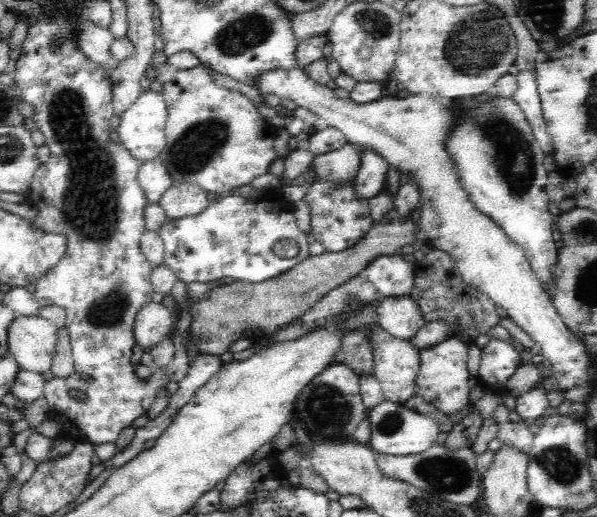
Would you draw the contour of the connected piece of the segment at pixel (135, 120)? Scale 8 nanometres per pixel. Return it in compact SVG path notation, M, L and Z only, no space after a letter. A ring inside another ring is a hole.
M143 90L139 98L120 117L121 124L115 129L114 137L134 159L141 163L147 162L157 158L164 151L168 111L161 92Z

